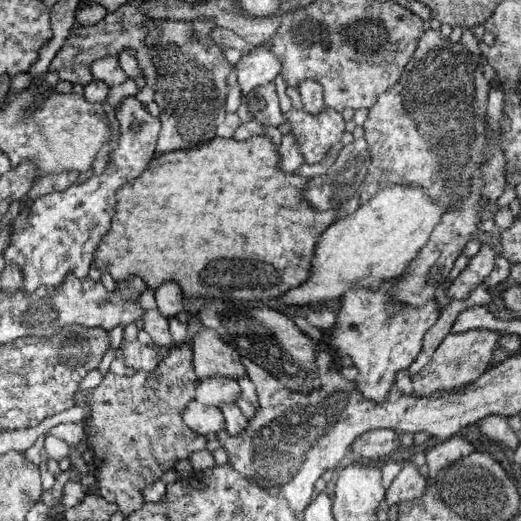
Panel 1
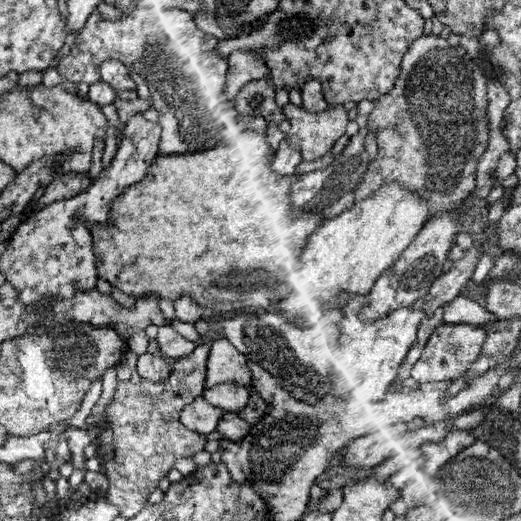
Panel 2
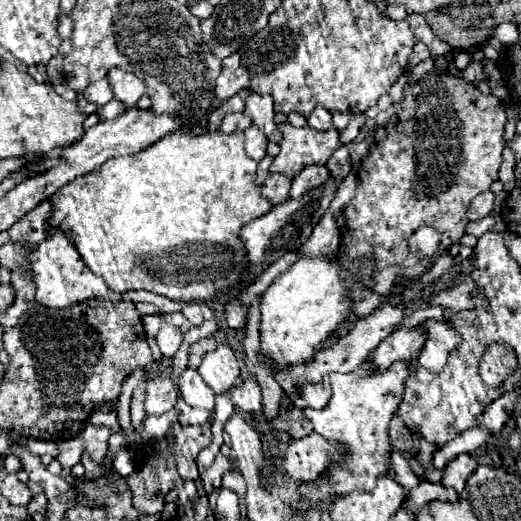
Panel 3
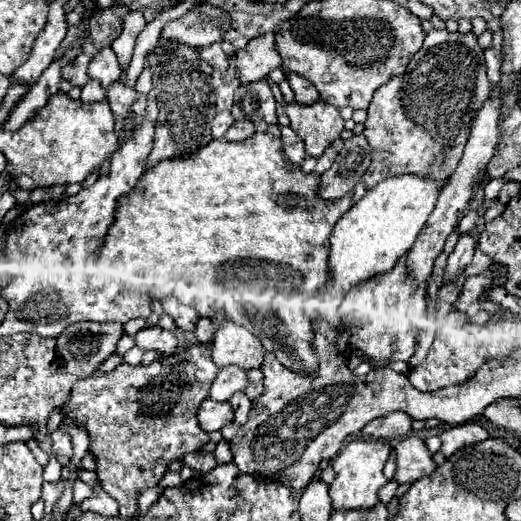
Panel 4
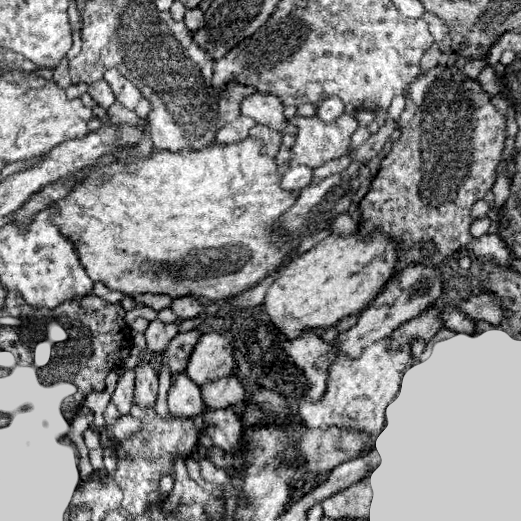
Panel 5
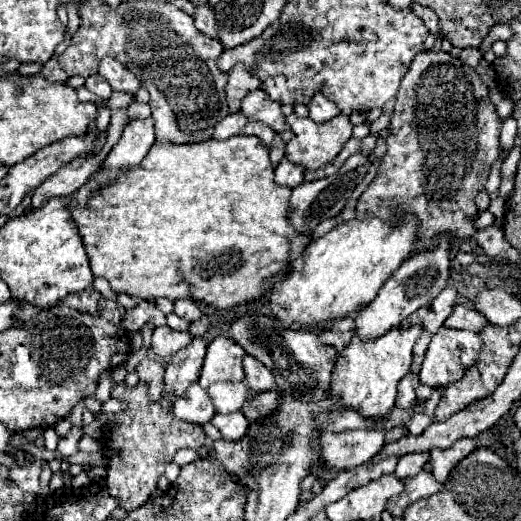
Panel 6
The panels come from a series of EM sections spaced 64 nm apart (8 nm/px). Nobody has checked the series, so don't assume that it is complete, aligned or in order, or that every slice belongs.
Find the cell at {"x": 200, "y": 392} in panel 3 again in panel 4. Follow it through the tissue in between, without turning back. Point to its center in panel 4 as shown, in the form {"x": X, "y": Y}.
{"x": 213, "y": 416}

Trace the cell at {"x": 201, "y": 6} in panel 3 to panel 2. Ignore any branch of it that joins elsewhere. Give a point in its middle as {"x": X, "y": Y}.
{"x": 209, "y": 24}

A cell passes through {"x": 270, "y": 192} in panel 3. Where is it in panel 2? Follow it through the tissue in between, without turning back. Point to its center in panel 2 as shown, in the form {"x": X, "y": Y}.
{"x": 286, "y": 162}

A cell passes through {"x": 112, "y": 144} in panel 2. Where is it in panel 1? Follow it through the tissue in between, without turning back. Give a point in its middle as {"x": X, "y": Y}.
{"x": 102, "y": 160}

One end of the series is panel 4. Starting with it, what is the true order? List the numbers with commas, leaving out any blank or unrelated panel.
4, 1, 2, 6, 5, 3

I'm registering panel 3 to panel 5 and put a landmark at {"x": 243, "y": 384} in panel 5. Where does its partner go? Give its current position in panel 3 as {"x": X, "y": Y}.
{"x": 253, "y": 389}

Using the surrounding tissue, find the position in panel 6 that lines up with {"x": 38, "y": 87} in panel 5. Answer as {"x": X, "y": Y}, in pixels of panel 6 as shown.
{"x": 30, "y": 83}

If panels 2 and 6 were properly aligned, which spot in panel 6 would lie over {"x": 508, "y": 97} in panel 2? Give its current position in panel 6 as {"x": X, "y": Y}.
{"x": 512, "y": 103}

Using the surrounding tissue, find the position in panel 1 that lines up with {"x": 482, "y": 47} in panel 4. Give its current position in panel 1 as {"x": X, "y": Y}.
{"x": 475, "y": 47}

